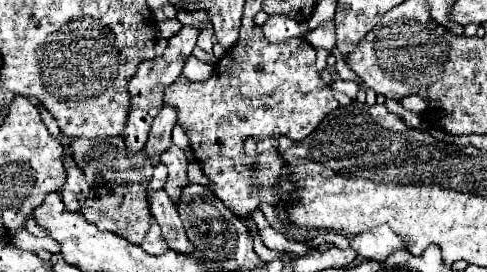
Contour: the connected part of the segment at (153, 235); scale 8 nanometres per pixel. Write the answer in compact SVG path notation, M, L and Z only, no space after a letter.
M157 222L151 224L151 228L149 228L145 240L141 242L141 246L147 253L153 254L153 256L161 256L163 252L166 252L168 245L163 240L163 236L161 236L161 228L159 228Z

